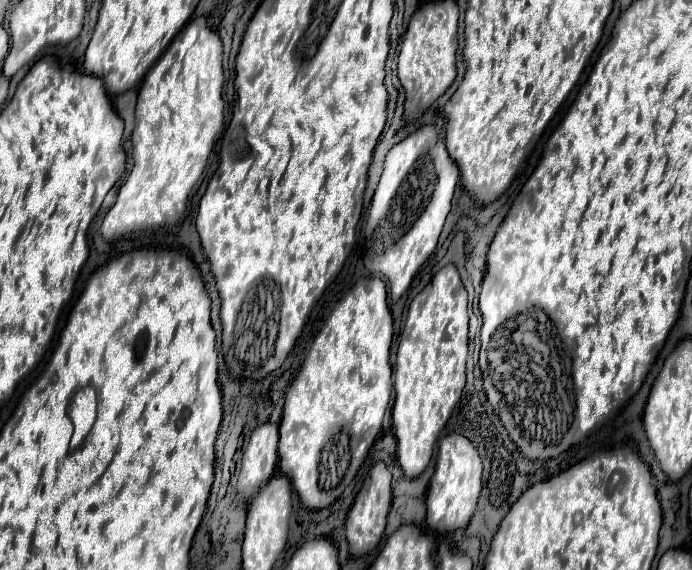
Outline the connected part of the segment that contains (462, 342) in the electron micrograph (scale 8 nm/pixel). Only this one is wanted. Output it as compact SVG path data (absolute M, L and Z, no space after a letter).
M454 265L442 267L410 303L396 353L396 399L392 407L392 425L398 441L396 459L406 477L418 477L428 467L434 443L462 395L468 355L466 303L466 289Z

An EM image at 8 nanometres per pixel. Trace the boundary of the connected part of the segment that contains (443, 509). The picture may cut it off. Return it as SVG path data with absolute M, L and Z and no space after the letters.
M450 433L442 437L438 443L436 471L430 479L430 489L426 499L428 527L434 527L434 531L442 531L442 533L466 527L476 509L480 489L482 489L482 459L476 447L460 433Z

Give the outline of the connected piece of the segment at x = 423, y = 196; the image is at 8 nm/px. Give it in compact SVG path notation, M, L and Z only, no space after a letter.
M424 125L416 129L398 145L394 145L386 155L384 171L376 187L376 193L372 197L372 203L368 209L368 221L364 227L364 239L366 239L364 267L370 273L382 273L388 279L392 301L398 301L406 293L420 265L434 253L438 245L438 237L442 233L444 219L450 213L450 203L452 203L456 183L458 183L458 167L448 157L446 147L438 145L438 133L434 125Z

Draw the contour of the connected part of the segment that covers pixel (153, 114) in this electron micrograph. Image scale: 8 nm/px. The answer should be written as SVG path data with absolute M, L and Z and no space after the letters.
M196 17L174 37L174 41L168 45L168 49L160 55L160 59L152 65L152 69L146 73L142 81L136 103L136 127L132 133L134 167L126 183L120 187L114 207L102 221L100 233L106 241L140 229L174 225L182 219L188 195L196 185L198 177L202 175L208 155L214 147L214 139L224 125L222 85L222 41L214 31L208 29L204 17Z

